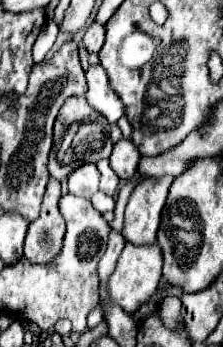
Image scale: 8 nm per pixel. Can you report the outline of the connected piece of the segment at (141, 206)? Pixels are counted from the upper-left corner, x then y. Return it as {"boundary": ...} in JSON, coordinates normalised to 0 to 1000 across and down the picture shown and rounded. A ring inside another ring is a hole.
{"boundary":[[[767,504],[740,510],[650,510],[587,556],[561,597],[561,654],[552,677],[578,700],[677,706],[704,689],[704,660],[722,637],[722,602],[749,573],[749,550],[776,527]]]}

